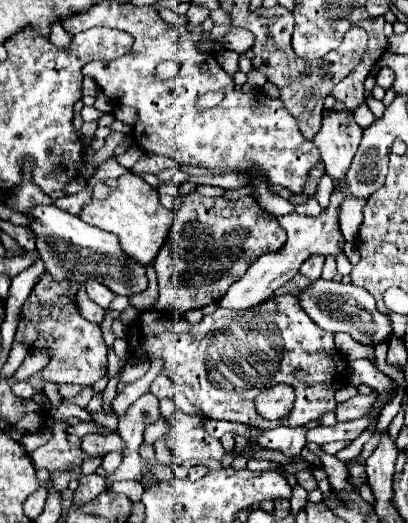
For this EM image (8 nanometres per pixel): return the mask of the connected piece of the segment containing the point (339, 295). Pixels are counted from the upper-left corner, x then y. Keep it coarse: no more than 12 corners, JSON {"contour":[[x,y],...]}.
{"contour":[[319,278],[299,294],[317,326],[383,342],[389,318],[359,286]]}

